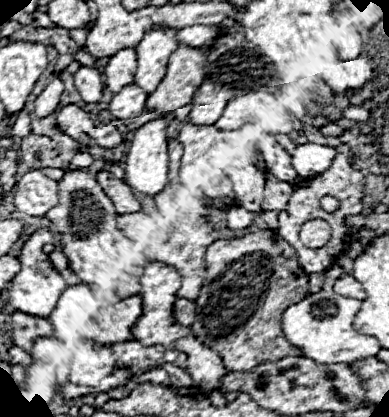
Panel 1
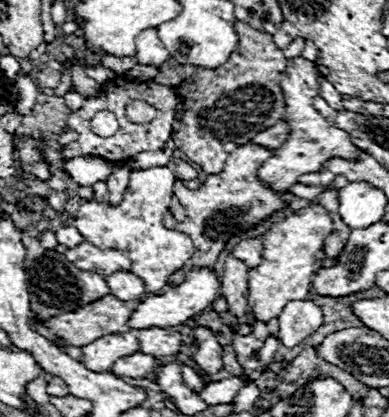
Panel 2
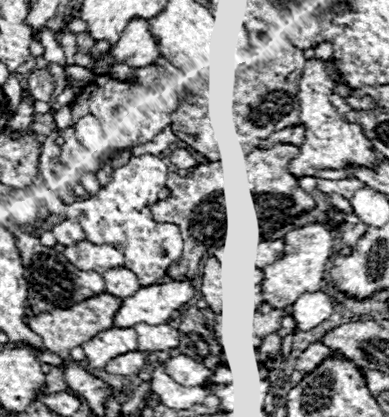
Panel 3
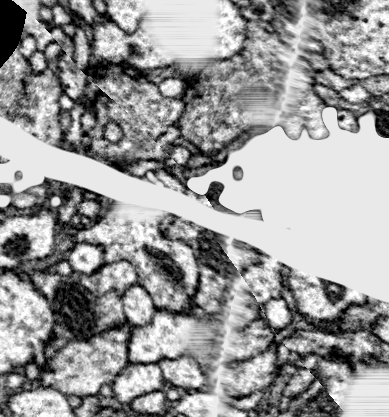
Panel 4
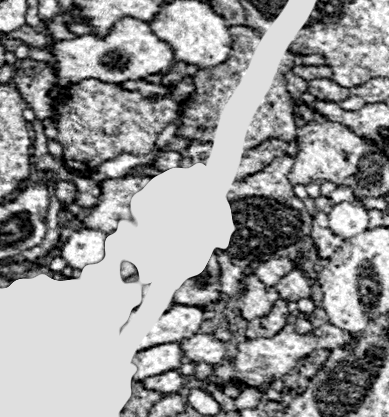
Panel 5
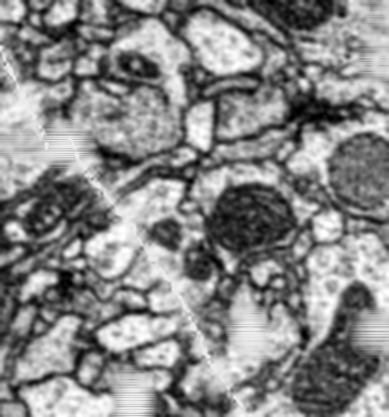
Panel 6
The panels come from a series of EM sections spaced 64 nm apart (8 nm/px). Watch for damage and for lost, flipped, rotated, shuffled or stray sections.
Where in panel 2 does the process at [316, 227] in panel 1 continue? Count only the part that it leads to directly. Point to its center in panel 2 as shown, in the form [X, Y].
[139, 112]

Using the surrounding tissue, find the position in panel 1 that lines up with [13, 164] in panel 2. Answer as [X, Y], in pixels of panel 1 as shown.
[372, 118]

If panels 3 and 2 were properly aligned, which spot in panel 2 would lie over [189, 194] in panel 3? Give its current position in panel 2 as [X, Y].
[196, 204]

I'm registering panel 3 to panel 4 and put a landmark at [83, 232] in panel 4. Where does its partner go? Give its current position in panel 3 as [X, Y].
[76, 208]

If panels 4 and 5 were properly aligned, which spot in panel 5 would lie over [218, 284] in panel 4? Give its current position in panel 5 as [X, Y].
[235, 265]

